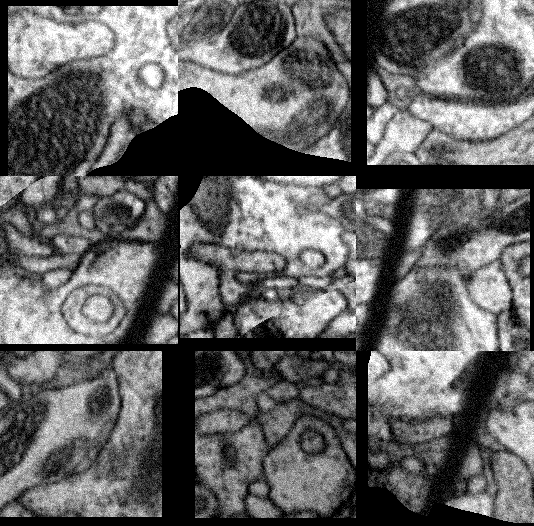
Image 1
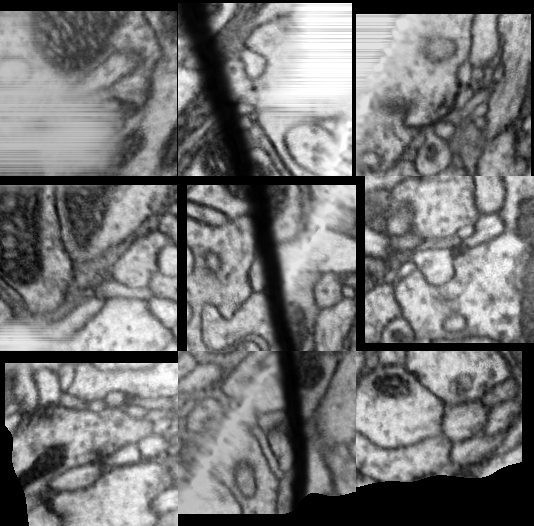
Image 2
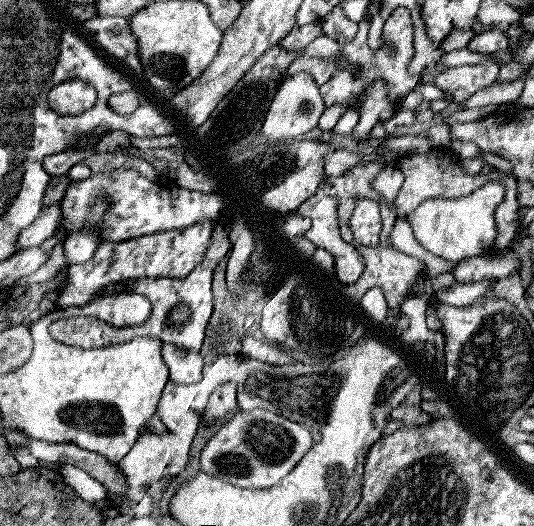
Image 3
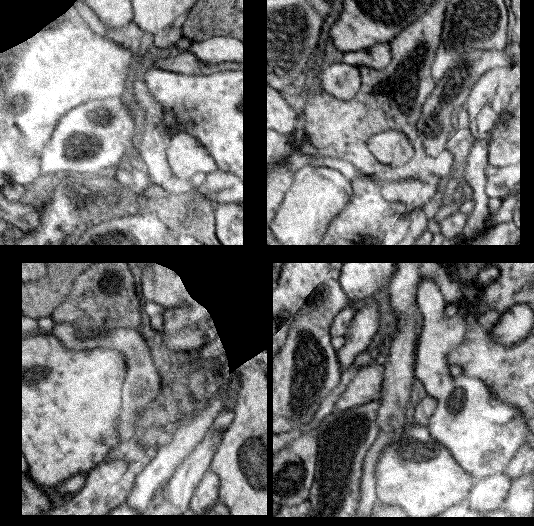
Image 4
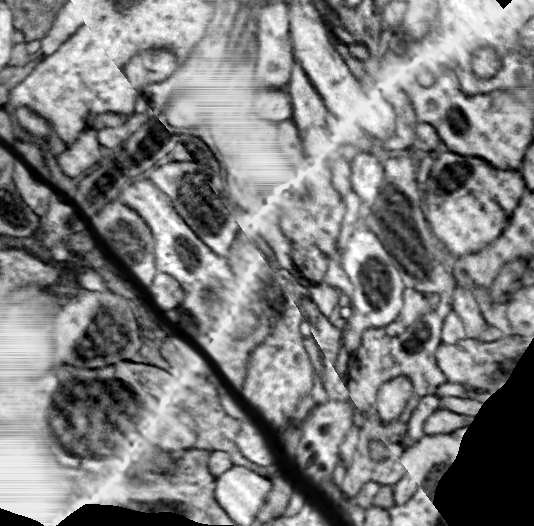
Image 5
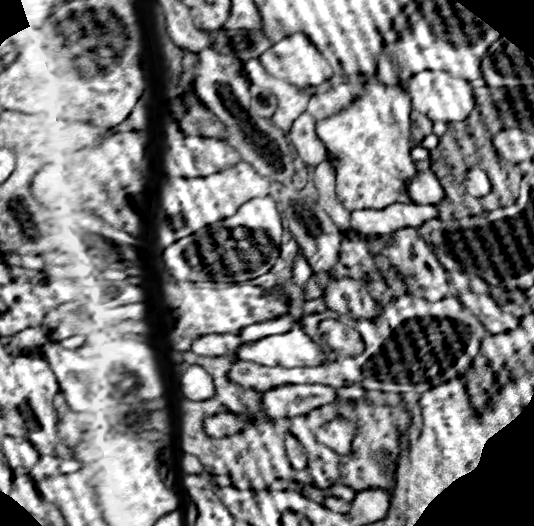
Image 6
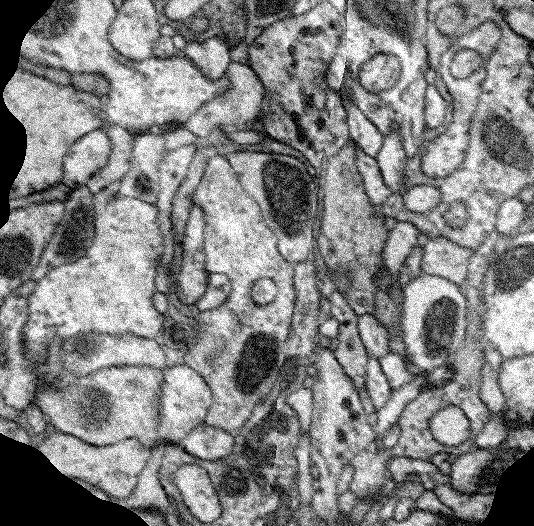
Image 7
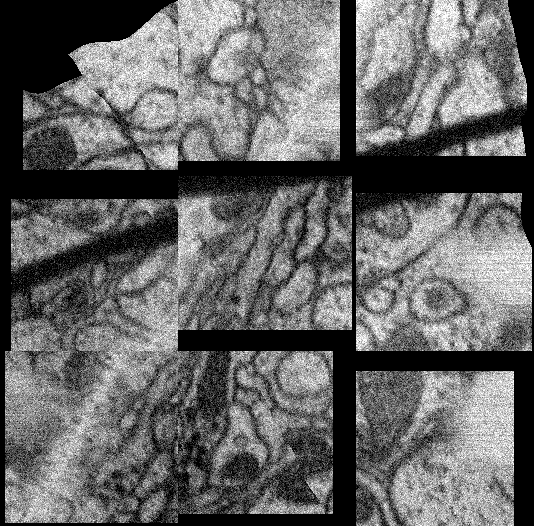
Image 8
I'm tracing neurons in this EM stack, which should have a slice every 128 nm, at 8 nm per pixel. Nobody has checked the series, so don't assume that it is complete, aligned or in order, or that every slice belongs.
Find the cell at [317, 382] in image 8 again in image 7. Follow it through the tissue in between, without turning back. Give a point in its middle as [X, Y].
[455, 215]

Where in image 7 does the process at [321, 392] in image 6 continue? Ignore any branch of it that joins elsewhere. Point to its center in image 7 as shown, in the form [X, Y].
[433, 112]

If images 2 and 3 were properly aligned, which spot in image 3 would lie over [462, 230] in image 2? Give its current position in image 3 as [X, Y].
[83, 171]

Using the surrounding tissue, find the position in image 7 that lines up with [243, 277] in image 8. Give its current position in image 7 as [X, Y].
[347, 212]

